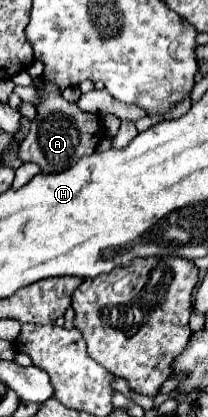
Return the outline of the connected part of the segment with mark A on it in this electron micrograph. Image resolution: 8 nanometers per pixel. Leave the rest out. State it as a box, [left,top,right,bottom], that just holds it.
[20,80,104,174]

